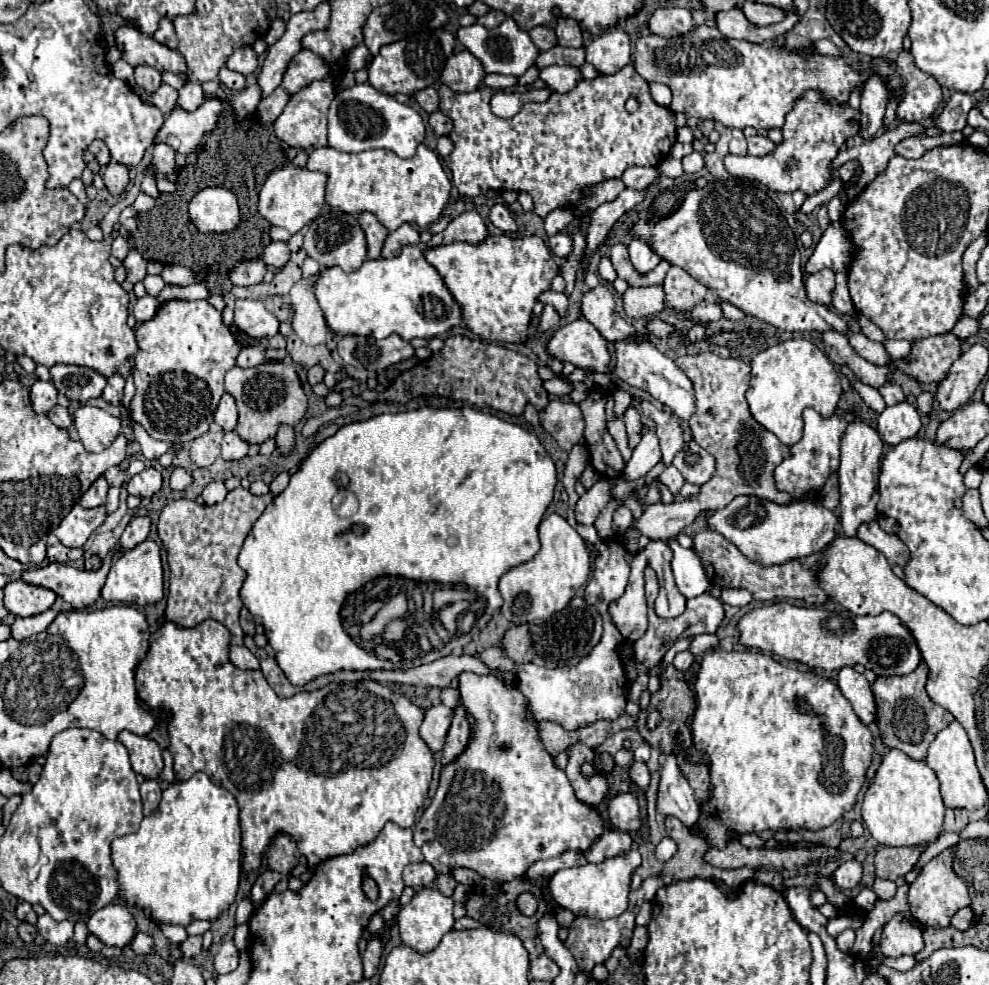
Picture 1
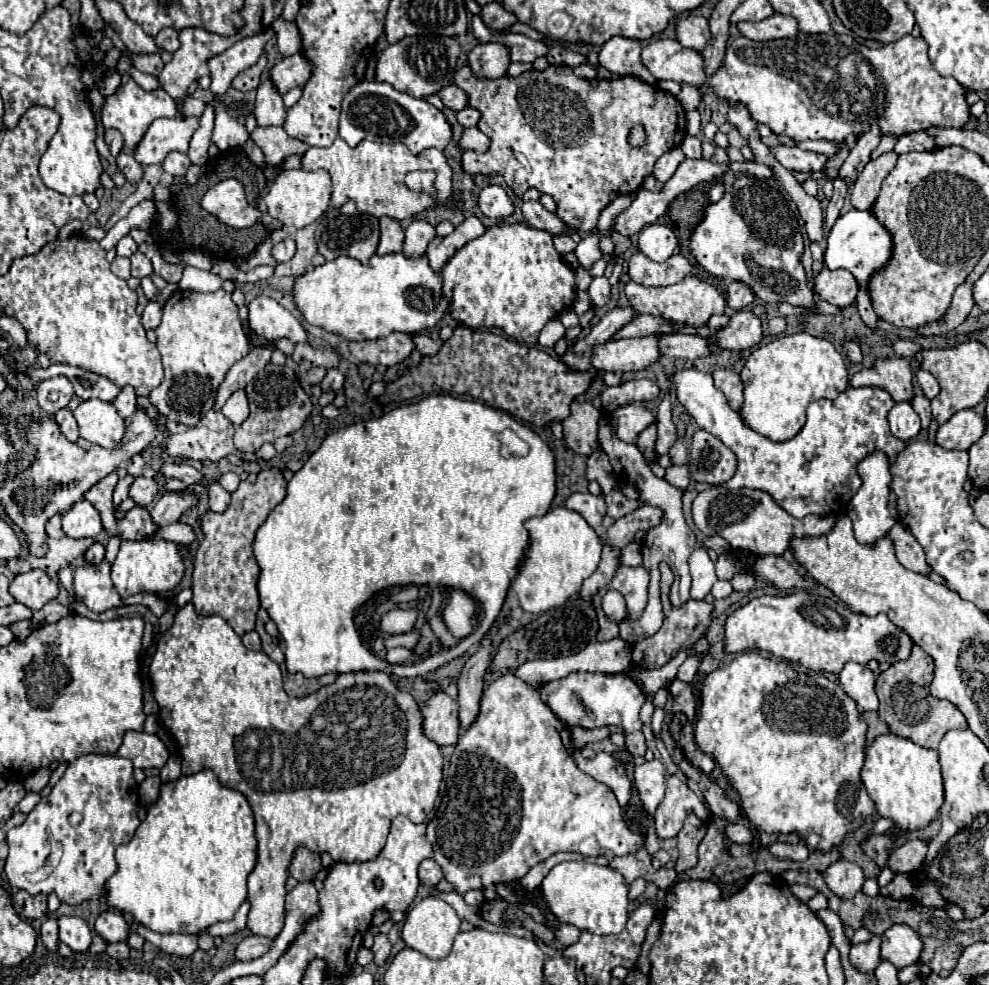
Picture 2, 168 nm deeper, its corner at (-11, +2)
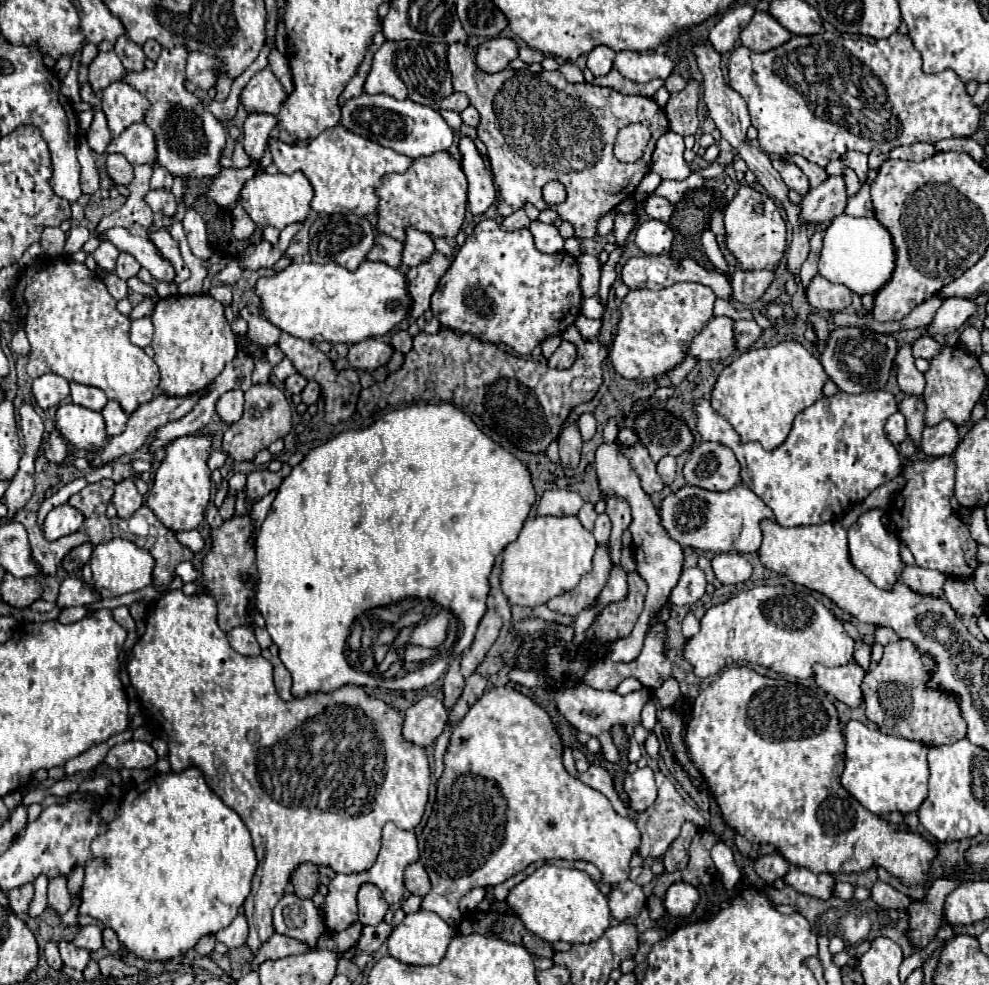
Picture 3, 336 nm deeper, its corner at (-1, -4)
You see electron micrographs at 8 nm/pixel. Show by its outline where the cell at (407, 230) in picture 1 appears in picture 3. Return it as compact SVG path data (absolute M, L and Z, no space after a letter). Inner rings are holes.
M407 229L407 239L405 239L405 251L403 251L403 265L415 267L423 261L429 261L431 253L435 253L433 239L417 229Z

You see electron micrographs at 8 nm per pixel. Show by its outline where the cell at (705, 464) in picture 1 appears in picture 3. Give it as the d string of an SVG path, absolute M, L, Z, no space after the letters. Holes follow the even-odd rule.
M705 441L697 445L687 465L683 467L683 475L689 485L703 487L709 491L727 491L741 483L741 465L735 459L733 451L725 445Z

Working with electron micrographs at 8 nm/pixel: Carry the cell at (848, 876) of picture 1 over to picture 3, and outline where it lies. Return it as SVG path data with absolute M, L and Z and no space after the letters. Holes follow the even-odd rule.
M789 867L787 875L783 877L787 885L791 885L797 893L811 895L817 899L829 899L831 897L831 887L833 887L833 877L829 873L813 873L803 867Z

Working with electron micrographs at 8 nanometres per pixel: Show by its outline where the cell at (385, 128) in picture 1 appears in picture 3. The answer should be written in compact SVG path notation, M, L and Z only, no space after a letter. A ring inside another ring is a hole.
M359 95L349 99L341 107L341 125L351 129L353 133L371 139L383 147L389 147L409 159L417 159L423 155L433 155L437 151L445 151L453 145L455 137L445 119L439 115L439 111L419 105L415 101L399 101L389 95Z

